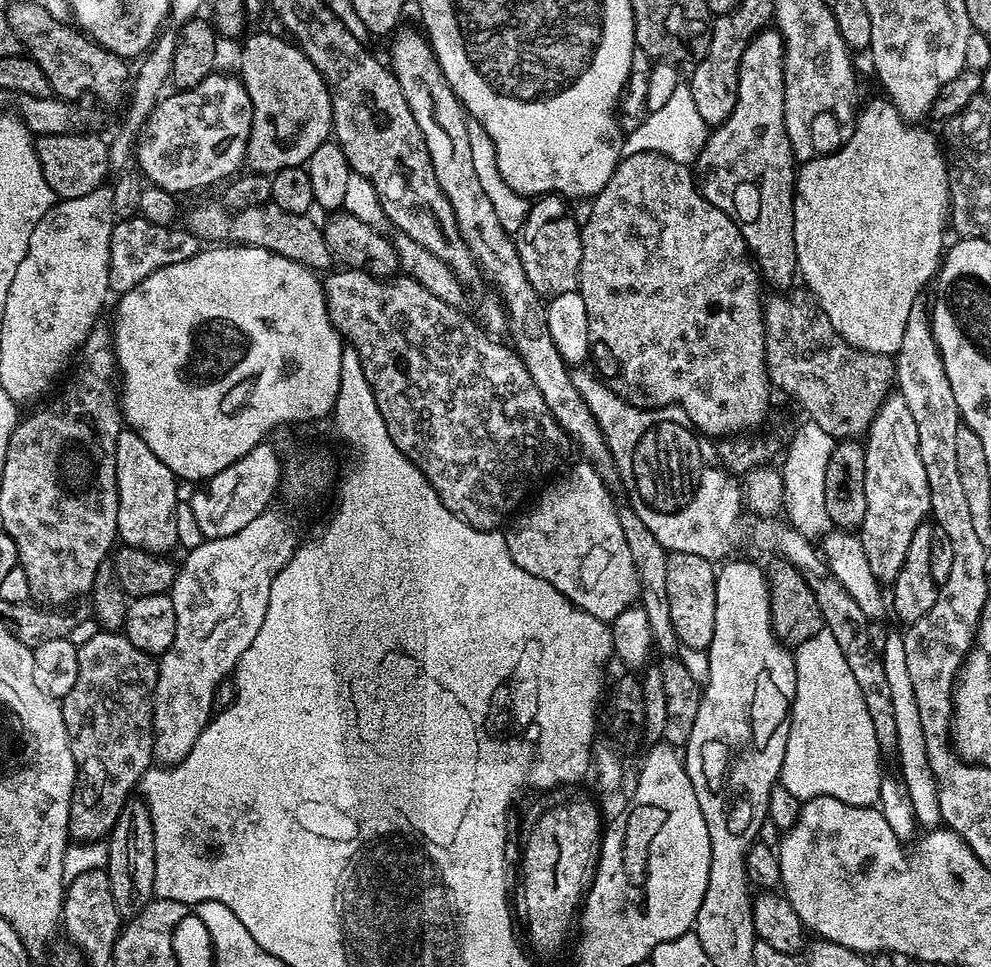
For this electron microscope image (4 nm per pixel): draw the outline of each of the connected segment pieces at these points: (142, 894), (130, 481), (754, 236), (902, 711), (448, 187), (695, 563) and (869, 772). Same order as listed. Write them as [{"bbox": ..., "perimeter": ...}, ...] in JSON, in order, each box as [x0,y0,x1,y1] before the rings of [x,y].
[{"bbox":[106,798,154,918],"perimeter":[[[130,798],[122,806],[118,814],[118,822],[114,822],[112,831],[106,837],[108,859],[106,871],[110,878],[110,894],[114,894],[114,906],[118,908],[121,918],[131,918],[140,913],[154,898],[154,826],[152,825],[152,809],[149,801]]]},{"bbox":[116,430,176,554],"perimeter":[[[122,430],[118,434],[116,443],[116,486],[118,492],[118,518],[116,522],[116,535],[129,548],[140,548],[144,552],[157,554],[171,553],[176,544],[176,475],[167,468],[142,442],[137,432]]]},{"bbox":[694,30,798,290],"perimeter":[[[761,30],[746,46],[746,54],[742,54],[738,74],[738,98],[734,102],[734,110],[730,118],[726,118],[726,122],[711,129],[708,140],[694,161],[694,179],[706,202],[725,212],[736,223],[749,253],[754,257],[759,275],[767,283],[769,280],[776,290],[791,289],[795,285],[792,283],[797,283],[798,280],[792,213],[796,173],[784,121],[784,39],[775,30]]]},{"bbox":[880,628,942,830],"perimeter":[[[895,628],[889,629],[885,649],[880,653],[880,657],[894,709],[897,736],[896,762],[900,766],[898,774],[908,796],[910,796],[917,825],[926,830],[934,830],[942,822],[941,808],[938,806],[938,786],[930,768],[929,755],[926,754],[926,738],[922,729],[922,718],[919,717],[917,699],[914,697],[914,686],[907,669],[904,635],[899,629],[898,631]]]},{"bbox":[391,28,612,469],"perimeter":[[[402,28],[391,37],[392,73],[396,76],[398,86],[402,86],[402,94],[414,114],[414,122],[418,122],[418,130],[422,130],[426,150],[430,150],[430,162],[434,166],[438,186],[442,186],[442,194],[446,194],[454,210],[458,230],[479,264],[481,273],[490,281],[491,287],[500,297],[500,303],[504,305],[514,352],[528,367],[528,373],[532,375],[532,380],[538,386],[557,424],[564,429],[570,440],[584,451],[583,459],[597,469],[611,469],[612,456],[608,453],[604,436],[600,433],[596,419],[587,408],[586,402],[571,384],[569,369],[551,341],[550,330],[547,329],[545,301],[536,293],[534,286],[530,286],[530,278],[526,278],[526,270],[522,270],[522,258],[516,249],[515,239],[502,226],[502,222],[498,222],[498,214],[494,214],[490,198],[486,198],[486,193],[482,191],[482,186],[474,175],[466,113],[446,82],[425,33],[420,30],[415,32],[412,28]]]},{"bbox":[666,552,716,653],"perimeter":[[[673,552],[666,562],[666,593],[669,598],[670,620],[681,645],[692,652],[707,653],[714,638],[716,574],[713,561],[698,558],[698,554]]]},{"bbox":[778,631,882,808],"perimeter":[[[827,631],[814,634],[814,638],[806,638],[806,642],[795,645],[794,659],[796,689],[792,699],[792,715],[788,721],[786,754],[782,758],[778,784],[785,787],[799,802],[829,796],[859,808],[879,805],[882,755],[875,738],[874,725],[866,712],[862,690],[854,680],[853,671],[850,670],[837,639]]]}]

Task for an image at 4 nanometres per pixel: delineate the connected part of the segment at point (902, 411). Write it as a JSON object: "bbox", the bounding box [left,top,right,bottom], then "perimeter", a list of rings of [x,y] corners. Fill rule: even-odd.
{"bbox":[858,394,932,582],"perimeter":[[[889,394],[882,402],[874,422],[866,433],[866,518],[859,526],[858,537],[865,548],[866,559],[879,582],[896,579],[914,530],[929,519],[932,511],[930,482],[926,482],[926,466],[918,454],[918,426],[910,415],[906,398]]]}

